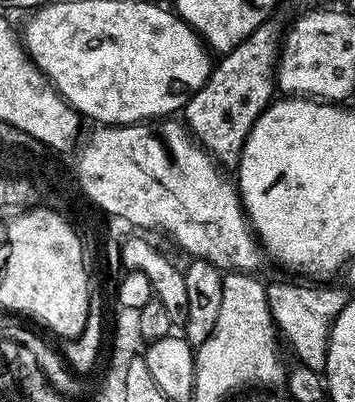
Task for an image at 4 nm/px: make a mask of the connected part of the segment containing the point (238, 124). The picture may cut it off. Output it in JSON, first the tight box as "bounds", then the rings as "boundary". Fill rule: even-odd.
{"bounds":[182,19,282,166],"boundary":[[[276,19],[261,25],[238,47],[223,54],[213,64],[206,83],[189,99],[182,110],[182,121],[189,133],[207,149],[221,166],[239,166],[244,141],[250,135],[261,111],[274,100],[274,66],[280,56],[282,25]]]}

